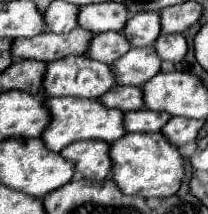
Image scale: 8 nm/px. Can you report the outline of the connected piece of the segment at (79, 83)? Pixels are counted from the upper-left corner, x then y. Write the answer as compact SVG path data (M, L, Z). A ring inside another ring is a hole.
M84 55L52 61L44 73L46 97L88 97L96 99L114 85L112 69Z

